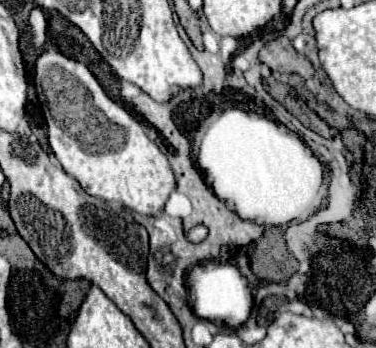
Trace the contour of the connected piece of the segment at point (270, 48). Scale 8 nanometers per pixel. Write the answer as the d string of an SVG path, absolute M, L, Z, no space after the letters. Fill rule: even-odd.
M279 36L275 40L269 40L261 48L259 60L277 72L285 72L285 74L295 72L301 78L313 76L311 62L291 46L291 40L287 36Z

